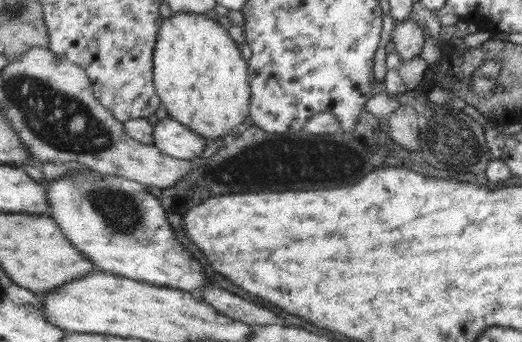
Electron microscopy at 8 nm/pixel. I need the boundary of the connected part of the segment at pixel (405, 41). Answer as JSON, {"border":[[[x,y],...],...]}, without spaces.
{"border":[[[407,20],[395,24],[390,32],[390,41],[398,53],[399,62],[417,56],[423,45],[423,40],[423,32],[420,26]]]}

